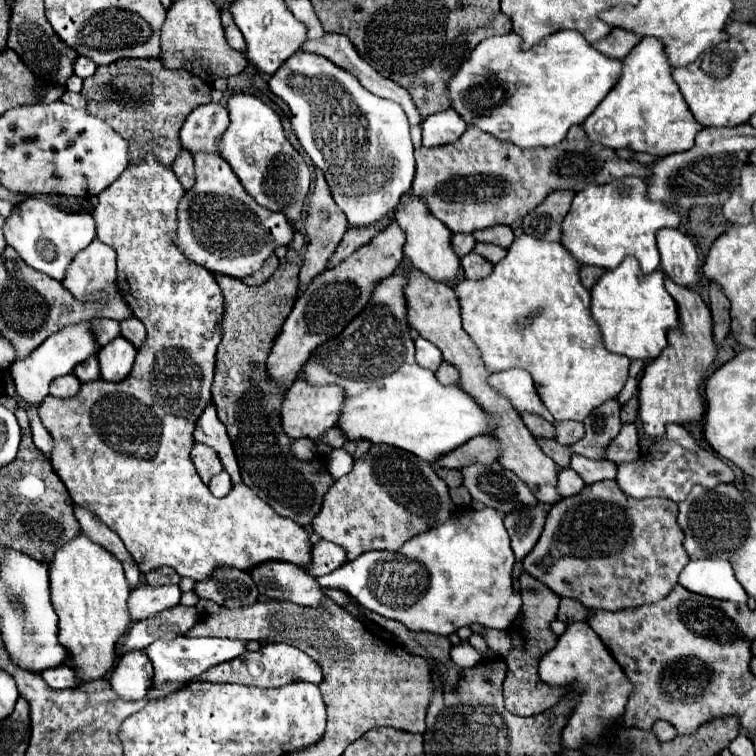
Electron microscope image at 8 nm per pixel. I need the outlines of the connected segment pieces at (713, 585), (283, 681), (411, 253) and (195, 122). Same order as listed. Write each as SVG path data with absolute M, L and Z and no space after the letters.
M720 558L690 560L690 564L680 572L678 584L694 594L704 594L710 598L724 598L732 602L748 600L748 594L734 578L730 562Z
M266 644L258 652L246 652L240 658L212 666L196 680L208 680L212 684L246 684L246 686L260 686L260 688L278 688L296 680L320 684L324 680L324 672L320 664L316 664L316 660L312 660L308 654L304 654L302 650L290 644Z
M410 194L402 196L402 202L396 212L396 222L406 232L404 256L410 260L410 264L420 272L424 272L434 282L452 284L460 270L460 258L452 252L452 242L450 242L452 232L428 212L422 200L412 200Z
M204 104L194 108L182 130L180 130L180 142L186 150L194 152L218 152L216 140L224 134L228 128L228 110L222 104Z

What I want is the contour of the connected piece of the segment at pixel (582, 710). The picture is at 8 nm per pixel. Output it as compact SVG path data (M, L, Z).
M572 622L566 632L558 638L558 644L552 652L544 654L538 666L538 674L548 684L572 684L580 690L580 700L562 730L564 746L576 750L584 744L584 740L600 740L604 728L624 714L624 706L632 684L626 680L622 668L612 658L604 642L596 636L596 632L586 622Z

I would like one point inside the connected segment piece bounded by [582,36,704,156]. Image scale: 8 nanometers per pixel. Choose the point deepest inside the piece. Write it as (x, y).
(646, 112)

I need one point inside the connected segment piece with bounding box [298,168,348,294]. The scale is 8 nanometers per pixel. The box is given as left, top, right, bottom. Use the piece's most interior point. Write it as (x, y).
(325, 225)

